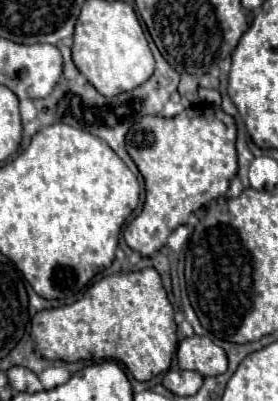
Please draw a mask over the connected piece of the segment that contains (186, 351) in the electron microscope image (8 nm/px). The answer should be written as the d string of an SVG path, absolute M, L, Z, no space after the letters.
M208 335L184 338L178 346L178 364L182 370L196 370L202 376L218 376L228 368L226 352Z

